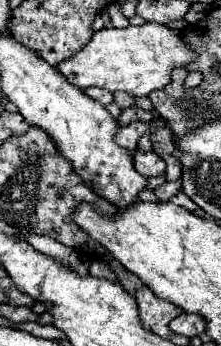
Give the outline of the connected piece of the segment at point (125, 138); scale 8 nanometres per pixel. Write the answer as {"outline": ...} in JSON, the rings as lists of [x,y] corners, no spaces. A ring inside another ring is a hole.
{"outline":[[[135,122],[131,126],[123,126],[117,136],[115,136],[115,142],[119,142],[119,146],[135,152],[137,150],[137,142],[141,136],[145,136],[149,132],[149,124],[147,122]]]}

